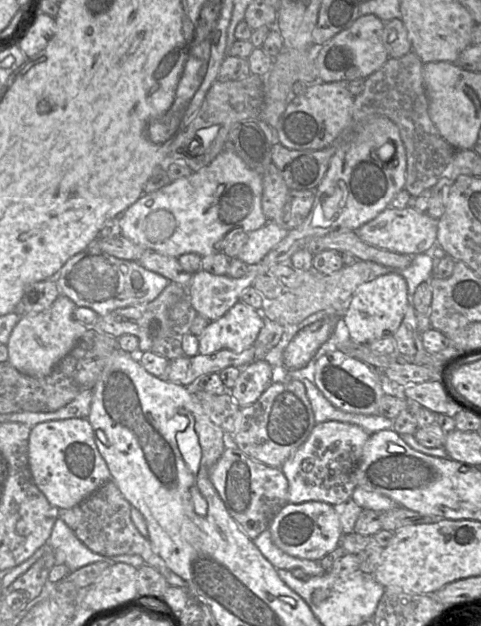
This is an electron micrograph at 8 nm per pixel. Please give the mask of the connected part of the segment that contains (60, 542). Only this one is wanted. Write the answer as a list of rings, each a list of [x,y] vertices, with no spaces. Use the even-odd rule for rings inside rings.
[[[60,517],[54,523],[48,546],[54,553],[55,563],[66,565],[70,571],[96,562],[126,563],[137,569],[146,564],[139,555],[108,557],[91,551]]]

